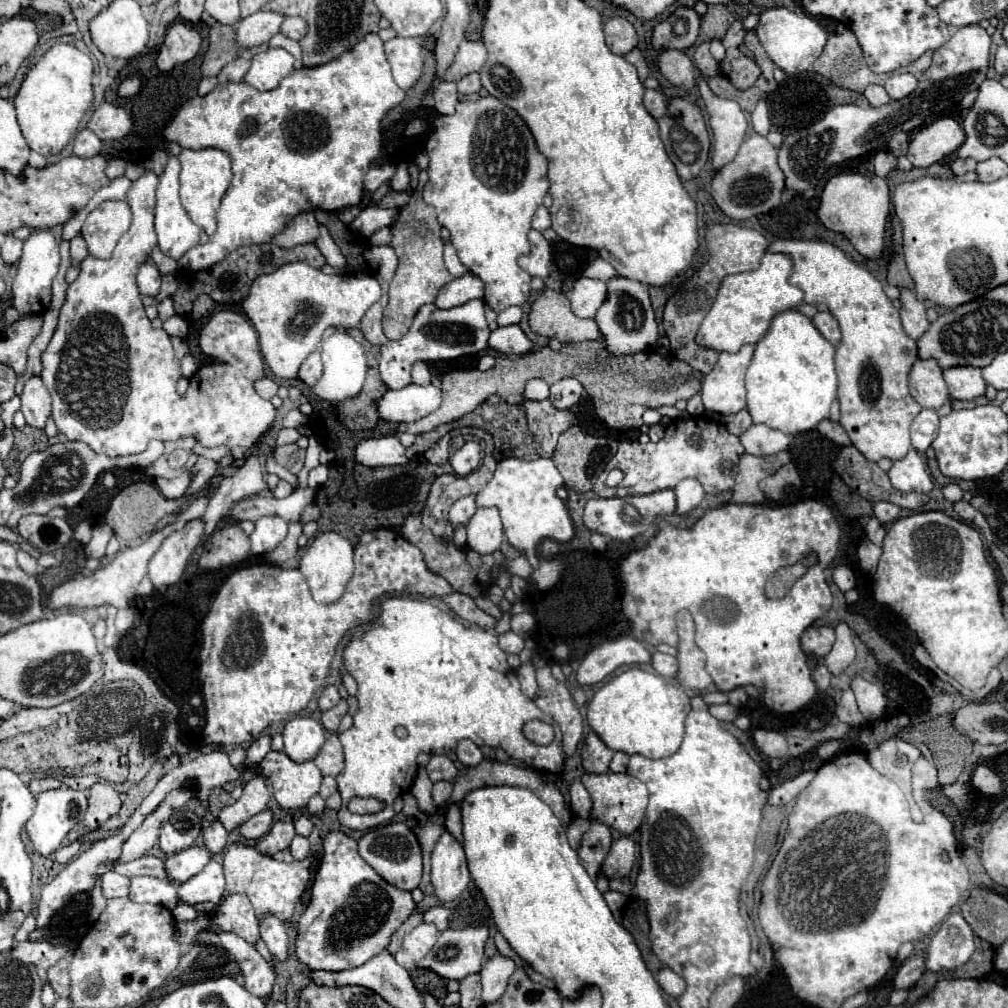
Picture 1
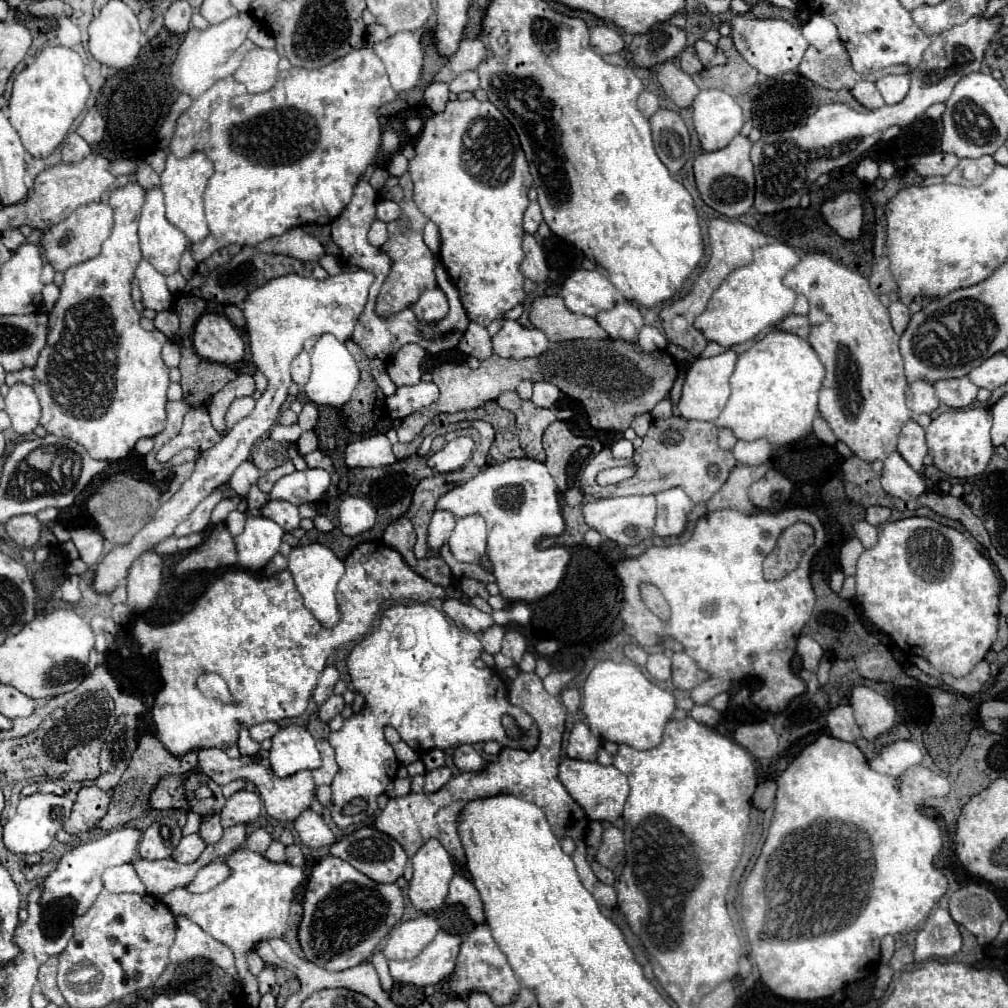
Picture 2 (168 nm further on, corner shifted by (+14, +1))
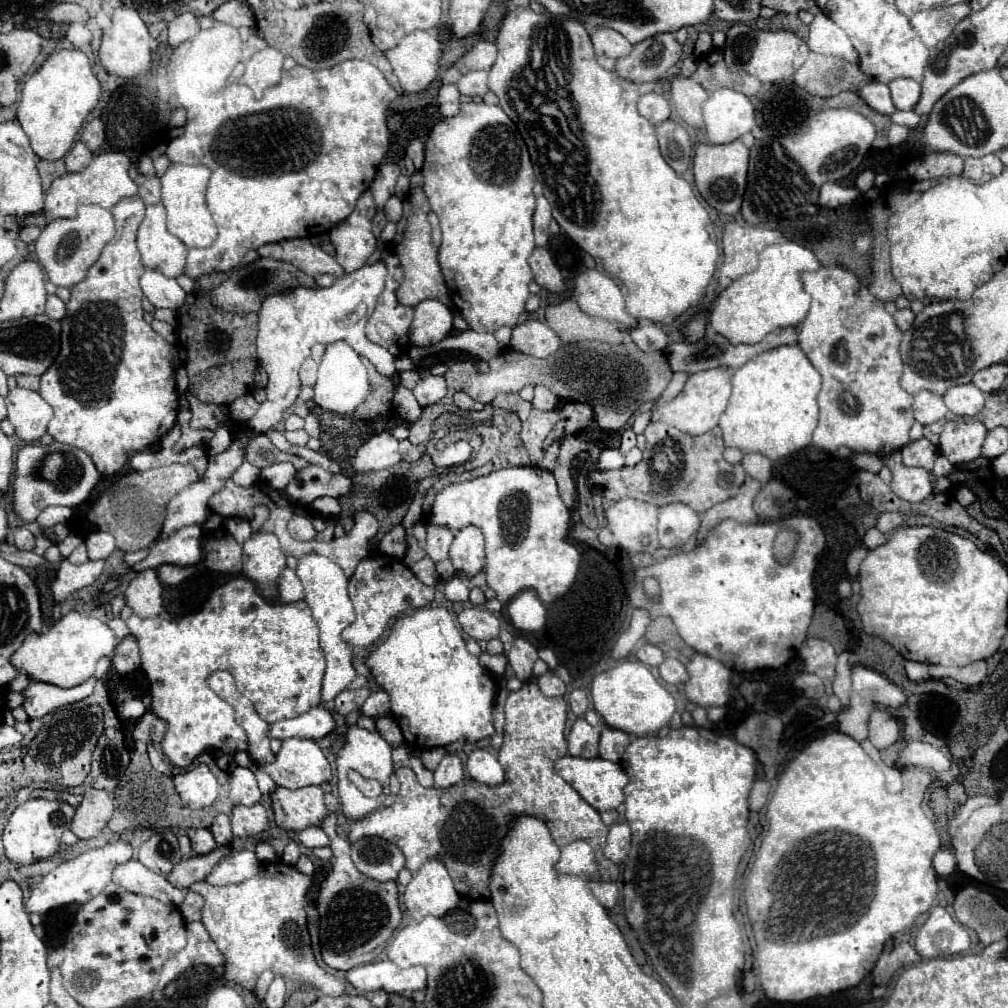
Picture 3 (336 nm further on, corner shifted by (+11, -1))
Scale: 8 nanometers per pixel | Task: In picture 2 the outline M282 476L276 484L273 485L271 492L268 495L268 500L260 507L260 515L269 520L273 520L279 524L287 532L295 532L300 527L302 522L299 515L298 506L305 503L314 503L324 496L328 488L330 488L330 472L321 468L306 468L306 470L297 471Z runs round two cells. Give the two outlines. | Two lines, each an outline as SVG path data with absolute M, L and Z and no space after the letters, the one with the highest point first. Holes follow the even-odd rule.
M308 467L302 472L297 470L294 471L295 472L291 474L282 476L280 480L273 485L273 488L268 495L268 499L286 500L287 502L290 502L290 504L294 504L294 506L301 506L301 504L307 502L314 503L320 500L328 488L330 488L330 472L327 472L327 470Z
M268 499L260 507L260 515L273 520L287 532L295 532L302 522L298 506L294 506L286 500Z

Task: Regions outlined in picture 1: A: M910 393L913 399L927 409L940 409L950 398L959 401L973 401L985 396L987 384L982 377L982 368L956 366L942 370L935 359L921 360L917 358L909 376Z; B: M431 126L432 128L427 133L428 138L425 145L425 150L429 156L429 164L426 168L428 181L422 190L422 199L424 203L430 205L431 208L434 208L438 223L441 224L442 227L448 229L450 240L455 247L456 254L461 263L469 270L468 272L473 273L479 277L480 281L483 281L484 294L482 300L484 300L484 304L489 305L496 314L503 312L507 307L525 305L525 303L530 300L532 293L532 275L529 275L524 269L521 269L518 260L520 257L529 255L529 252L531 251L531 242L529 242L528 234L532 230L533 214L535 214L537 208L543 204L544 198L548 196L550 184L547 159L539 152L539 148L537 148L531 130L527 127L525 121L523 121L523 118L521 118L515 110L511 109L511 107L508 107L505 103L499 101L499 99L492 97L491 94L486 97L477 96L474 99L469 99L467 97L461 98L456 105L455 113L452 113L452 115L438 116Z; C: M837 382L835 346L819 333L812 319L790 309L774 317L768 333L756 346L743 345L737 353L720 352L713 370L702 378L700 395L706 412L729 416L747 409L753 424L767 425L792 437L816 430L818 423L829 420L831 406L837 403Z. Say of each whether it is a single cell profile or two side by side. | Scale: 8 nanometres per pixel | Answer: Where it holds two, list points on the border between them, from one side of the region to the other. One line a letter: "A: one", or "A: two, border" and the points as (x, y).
A: two, border (943, 370), (942, 375), (950, 397)
B: one
C: two, border (755, 346), (744, 375), (746, 408)

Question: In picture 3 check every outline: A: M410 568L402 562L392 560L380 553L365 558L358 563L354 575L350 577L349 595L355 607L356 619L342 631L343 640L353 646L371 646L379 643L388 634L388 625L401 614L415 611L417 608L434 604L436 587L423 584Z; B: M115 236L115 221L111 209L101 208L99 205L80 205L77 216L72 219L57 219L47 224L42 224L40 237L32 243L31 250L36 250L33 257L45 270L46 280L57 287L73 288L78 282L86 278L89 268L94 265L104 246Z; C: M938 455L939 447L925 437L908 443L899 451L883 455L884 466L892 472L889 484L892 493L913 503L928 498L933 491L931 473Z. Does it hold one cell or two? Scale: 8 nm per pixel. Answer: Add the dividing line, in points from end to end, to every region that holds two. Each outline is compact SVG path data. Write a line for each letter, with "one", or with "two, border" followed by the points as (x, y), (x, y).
A: one
B: one
C: two, border (899, 451), (901, 461), (905, 465), (924, 467), (930, 473)

